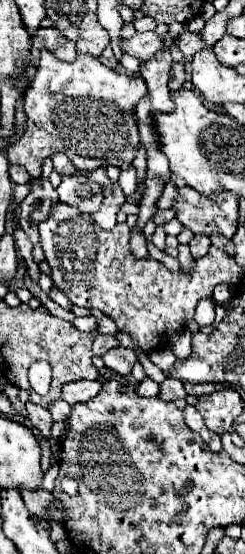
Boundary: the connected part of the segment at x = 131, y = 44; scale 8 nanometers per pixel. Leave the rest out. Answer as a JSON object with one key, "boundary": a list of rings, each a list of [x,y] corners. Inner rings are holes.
{"boundary":[[[145,32],[145,34],[135,34],[131,38],[119,38],[119,46],[125,54],[131,54],[139,60],[147,60],[151,58],[157,50],[165,48],[169,50],[169,42],[171,38],[167,36],[165,40],[159,40],[153,32]]]}

